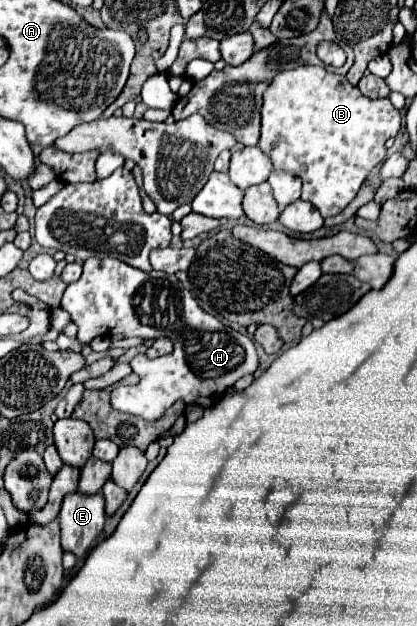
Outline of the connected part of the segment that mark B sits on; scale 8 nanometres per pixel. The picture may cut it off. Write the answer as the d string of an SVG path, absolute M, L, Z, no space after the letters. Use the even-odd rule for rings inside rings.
M303 65L293 71L281 71L263 95L259 149L273 161L277 171L291 171L303 179L303 201L313 203L323 217L339 215L357 195L369 171L383 163L385 141L395 137L401 127L401 115L385 99L369 99L361 95L343 75L333 75L323 67Z

